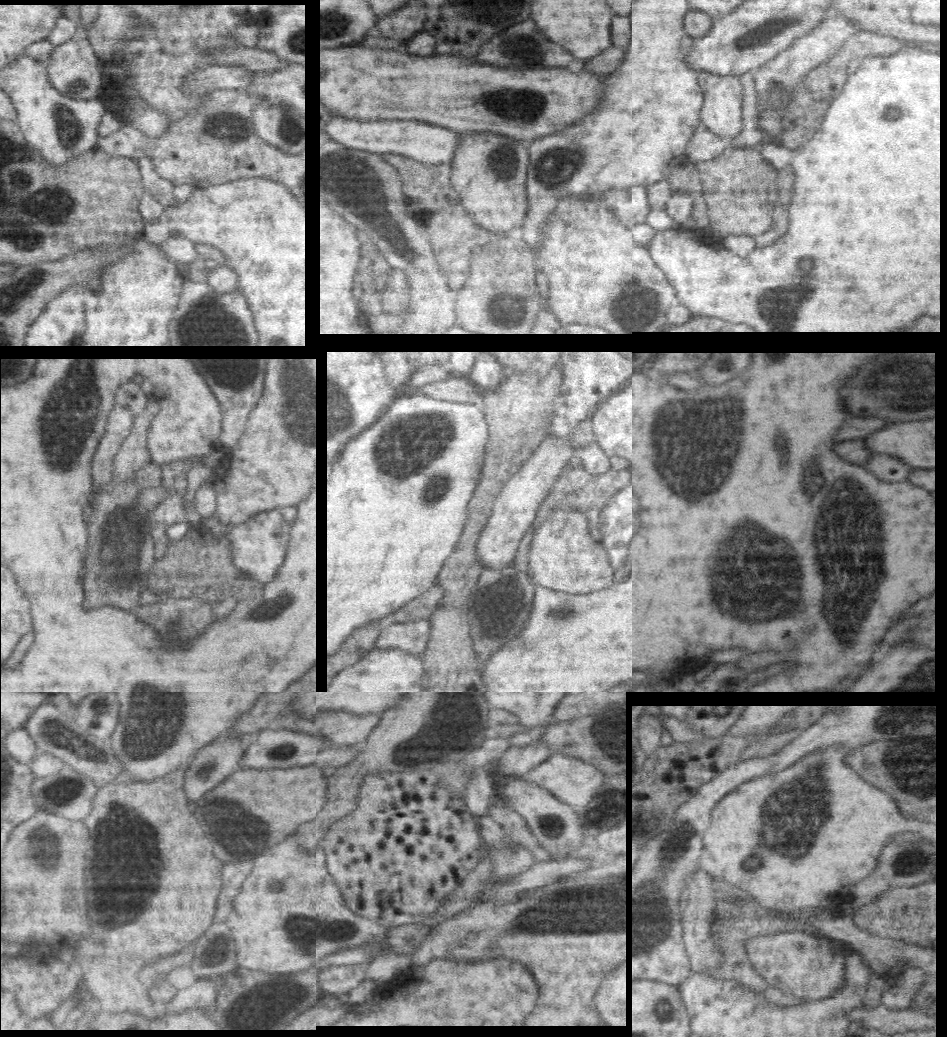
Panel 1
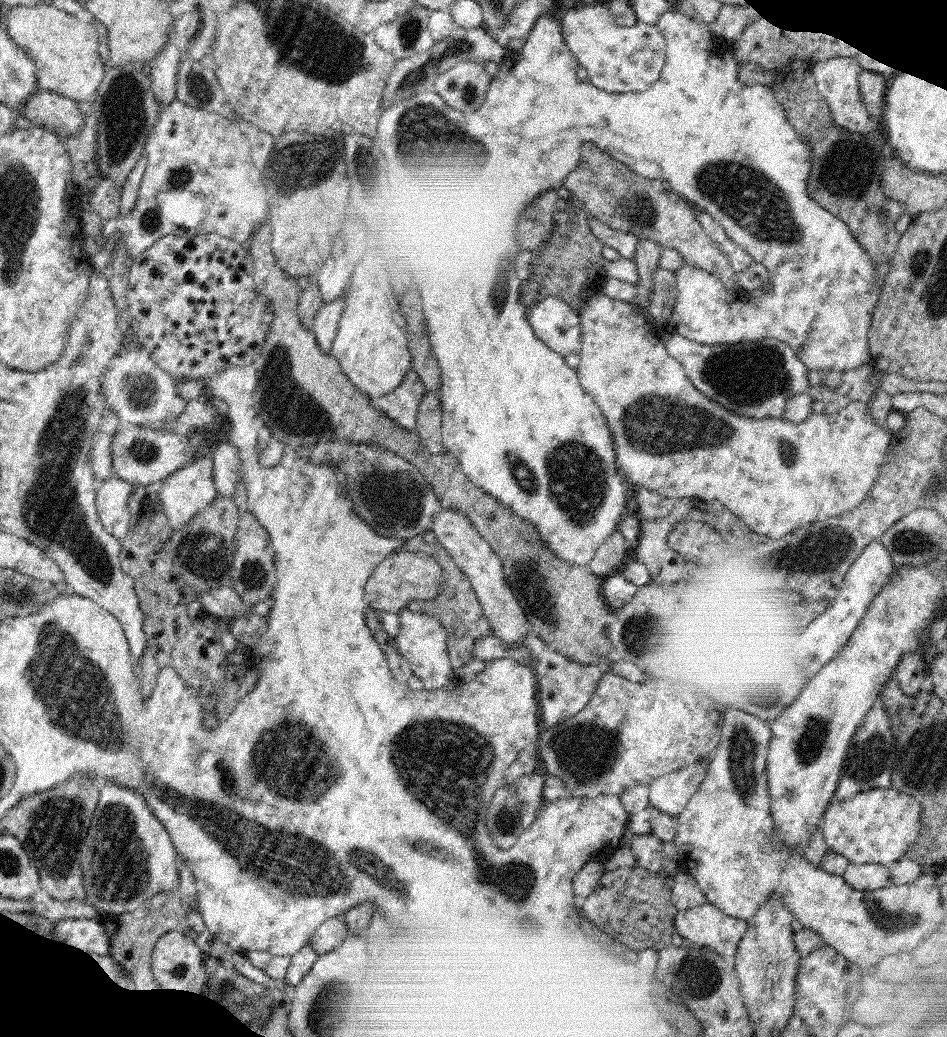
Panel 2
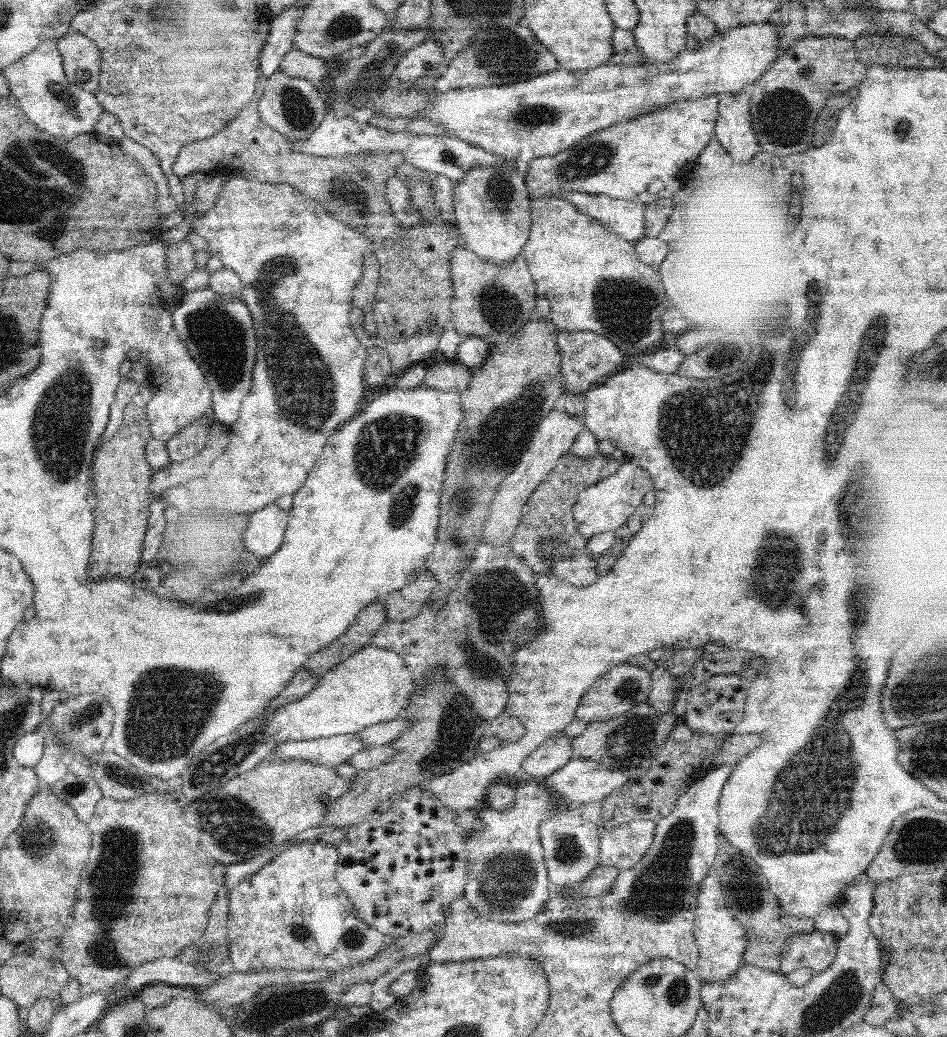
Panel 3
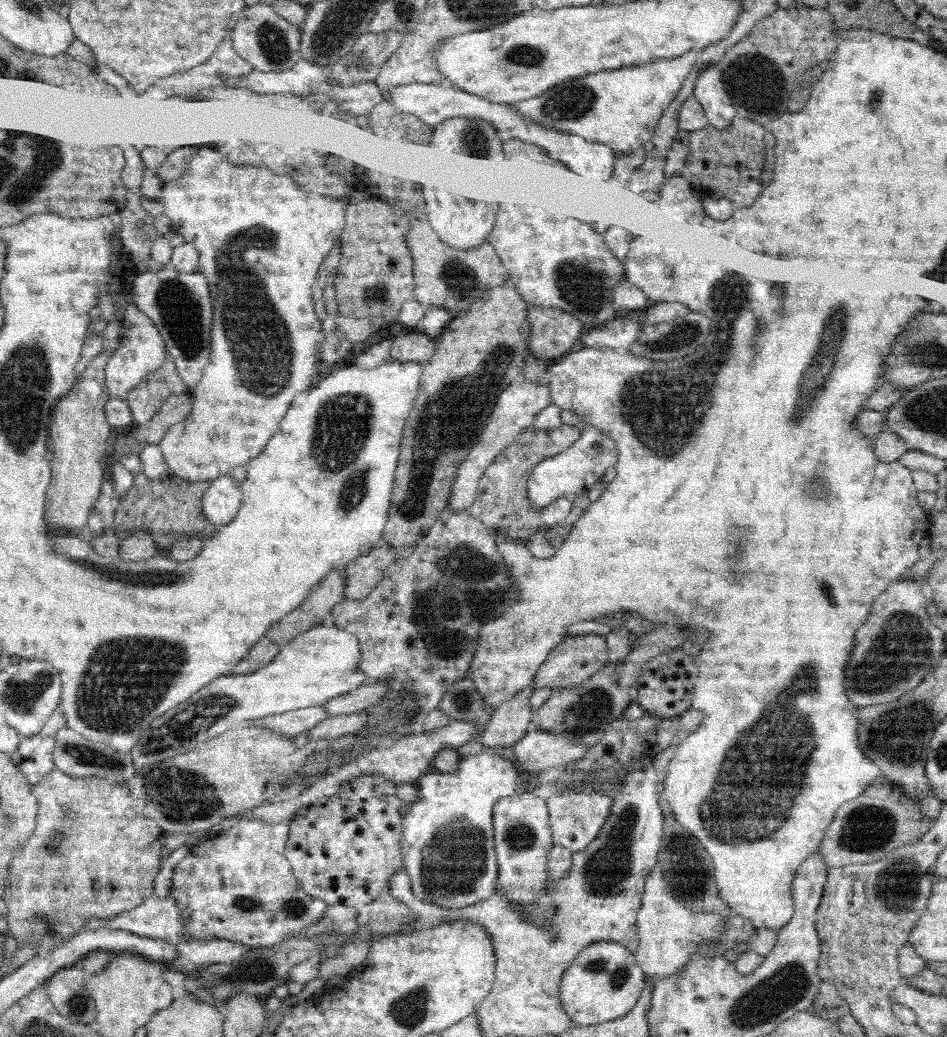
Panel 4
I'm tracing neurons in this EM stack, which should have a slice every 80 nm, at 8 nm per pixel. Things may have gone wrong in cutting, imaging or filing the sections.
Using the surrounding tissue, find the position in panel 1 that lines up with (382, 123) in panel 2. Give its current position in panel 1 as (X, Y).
(161, 769)

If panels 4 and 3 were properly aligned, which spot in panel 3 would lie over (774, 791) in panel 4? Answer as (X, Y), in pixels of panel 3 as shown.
(825, 807)

